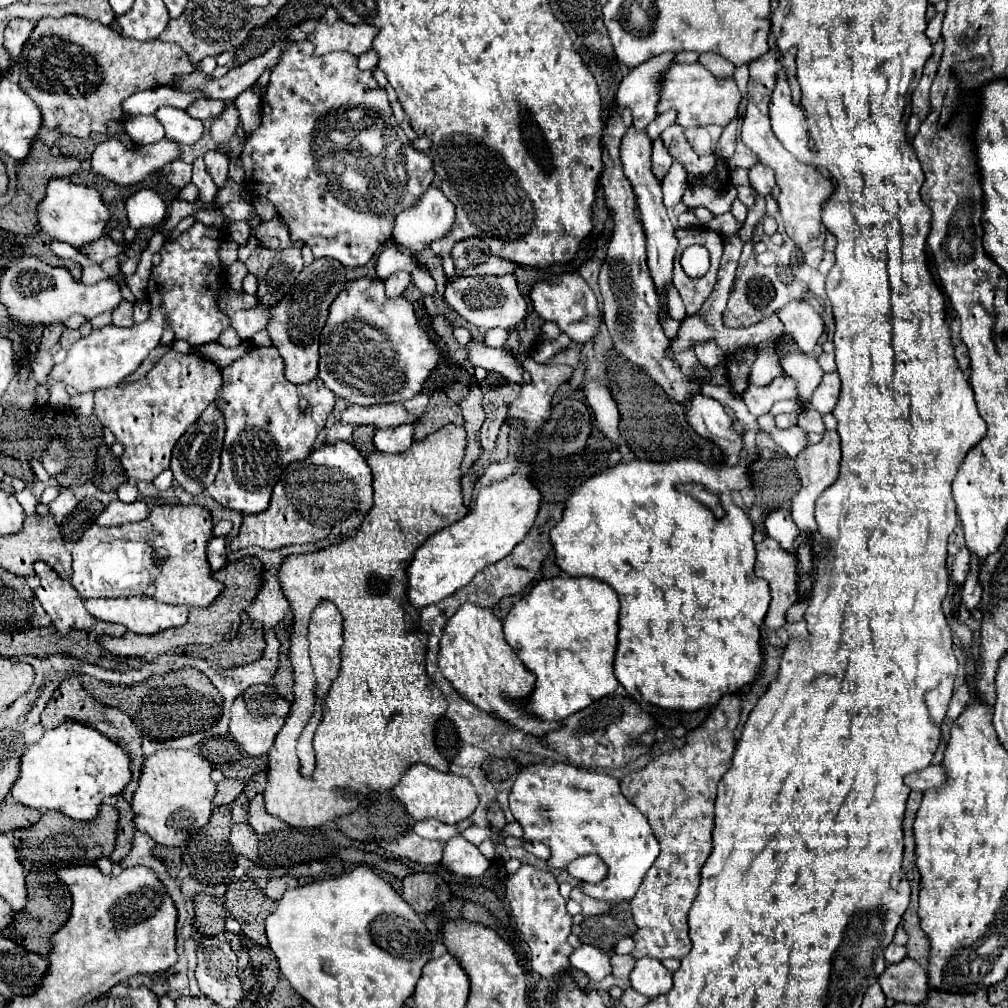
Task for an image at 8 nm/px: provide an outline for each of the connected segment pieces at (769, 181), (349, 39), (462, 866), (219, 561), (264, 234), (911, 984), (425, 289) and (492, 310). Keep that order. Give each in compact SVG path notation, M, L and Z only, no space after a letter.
M754 164L750 170L748 170L748 176L750 176L750 186L754 190L758 190L762 196L768 196L776 184L774 180L774 172L764 166L764 164Z
M306 20L300 24L300 30L316 46L314 56L322 56L334 50L346 50L354 56L360 56L370 50L376 36L376 28L368 24L354 26L342 20L336 20L332 24L326 24L324 20Z
M458 834L446 842L442 866L448 872L476 878L486 872L490 862L480 854L480 850L472 842L468 842L462 834Z
M212 538L206 546L206 554L212 572L220 570L226 564L226 538Z
M274 218L270 222L262 222L256 230L256 238L260 240L262 246L276 248L276 250L284 250L284 248L290 248L294 244L290 238L288 226L278 218Z
M904 958L898 964L890 964L882 972L878 984L880 982L886 998L894 998L896 1002L922 1004L924 1000L928 1000L928 974L912 958Z
M418 266L412 272L412 282L420 288L422 294L426 294L426 296L434 296L436 294L436 282L434 282L434 278L422 266Z
M514 274L506 276L464 276L446 284L444 300L470 324L478 328L506 328L512 330L526 316L526 300L522 298Z

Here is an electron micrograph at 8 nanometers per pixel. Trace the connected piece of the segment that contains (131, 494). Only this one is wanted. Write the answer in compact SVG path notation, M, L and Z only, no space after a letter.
M132 482L123 483L116 492L118 500L122 502L134 502L138 498L138 488Z

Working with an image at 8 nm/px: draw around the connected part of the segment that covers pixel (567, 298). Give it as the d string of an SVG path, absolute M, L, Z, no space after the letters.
M564 272L558 276L552 276L548 280L540 280L530 290L530 300L534 304L534 310L544 318L552 320L560 326L562 332L566 332L576 342L588 342L596 336L598 322L600 322L600 310L594 292L586 284L586 280L578 272Z

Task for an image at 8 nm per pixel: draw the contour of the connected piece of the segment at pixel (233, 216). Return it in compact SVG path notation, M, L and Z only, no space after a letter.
M238 200L238 202L228 202L228 204L224 204L222 212L224 212L224 216L226 216L228 220L234 222L234 220L248 220L248 218L252 218L254 208L252 208L250 204L246 204L244 200Z

